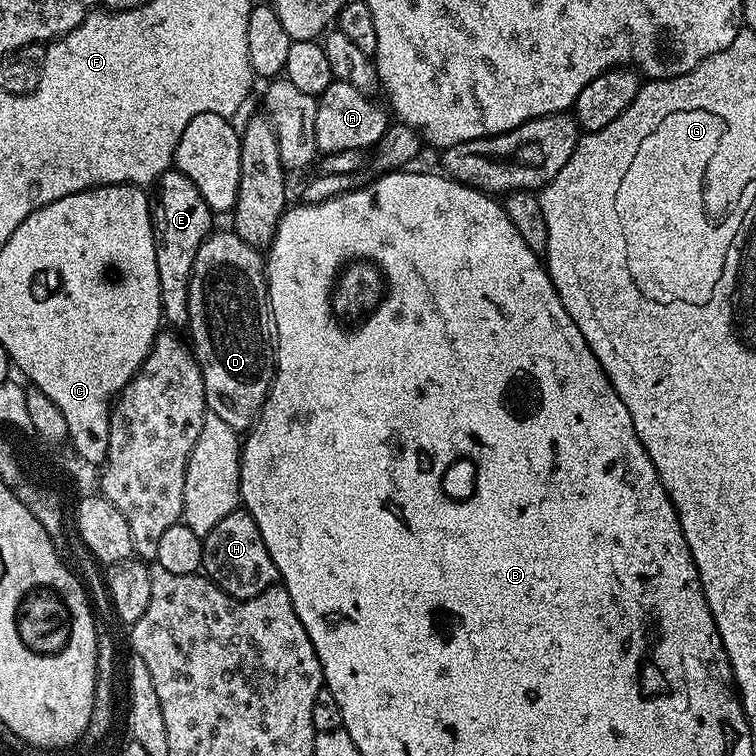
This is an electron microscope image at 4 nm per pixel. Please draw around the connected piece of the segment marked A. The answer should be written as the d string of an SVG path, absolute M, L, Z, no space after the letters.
M333 79L330 86L316 102L316 117L314 118L314 138L316 151L320 154L341 152L342 150L375 149L376 143L386 134L390 123L389 113L383 103L375 104L369 93L358 90L350 82Z

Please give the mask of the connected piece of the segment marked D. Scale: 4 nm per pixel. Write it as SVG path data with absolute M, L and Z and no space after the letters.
M231 230L213 231L204 239L202 246L198 246L190 278L186 331L192 335L190 347L202 374L207 411L218 414L218 418L222 418L222 422L226 422L231 428L251 428L272 388L272 378L276 370L274 325L268 306L265 257L257 249L242 242L242 238L238 238Z

